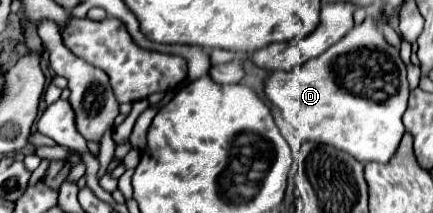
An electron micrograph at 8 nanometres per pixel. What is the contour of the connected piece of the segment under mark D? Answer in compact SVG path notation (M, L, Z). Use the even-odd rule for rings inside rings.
M367 16L363 24L355 26L349 34L345 34L345 38L325 50L325 54L321 54L319 58L313 58L291 72L269 74L265 82L265 94L281 110L281 116L291 122L305 140L327 142L329 146L351 154L363 164L387 164L395 156L395 150L399 148L399 142L405 134L405 126L401 120L403 112L407 110L409 98L405 64L399 58L399 50L387 44L381 30L377 30L371 16Z

